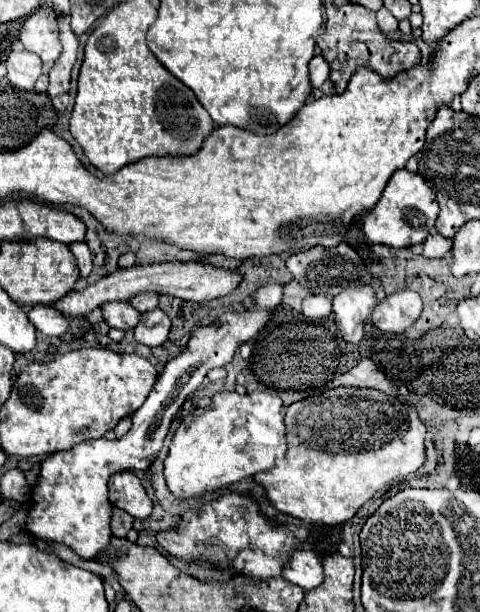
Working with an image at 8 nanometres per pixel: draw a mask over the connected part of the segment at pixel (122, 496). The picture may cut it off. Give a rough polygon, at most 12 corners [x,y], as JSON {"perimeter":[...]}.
{"perimeter":[[132,471],[114,473],[108,481],[112,505],[136,519],[152,503]]}

